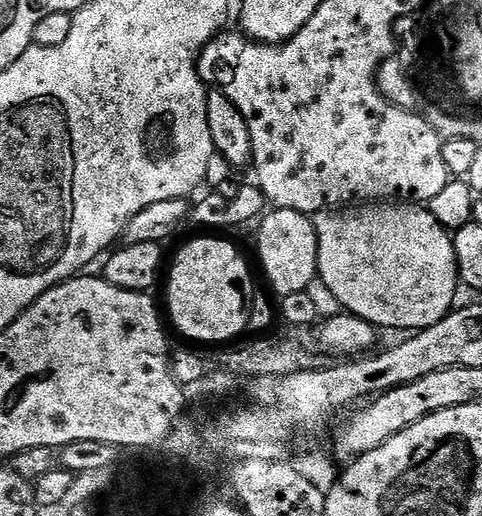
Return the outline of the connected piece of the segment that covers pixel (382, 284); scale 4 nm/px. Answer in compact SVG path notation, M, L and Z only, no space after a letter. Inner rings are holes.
M360 203L355 207L341 207L335 211L325 211L315 214L316 234L318 235L318 270L319 280L334 291L334 295L340 300L341 306L349 314L361 317L372 326L384 329L408 329L404 331L419 331L438 323L454 309L452 300L456 297L456 285L458 286L458 274L456 272L456 256L452 246L453 234L434 219L434 215L427 207L421 207L416 203Z

